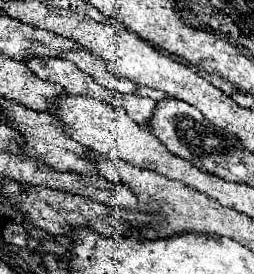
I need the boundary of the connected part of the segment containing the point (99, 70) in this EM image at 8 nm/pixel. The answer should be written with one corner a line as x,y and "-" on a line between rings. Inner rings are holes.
74,50
74,52
68,52
62,56
64,60
70,60
74,62
82,72
90,74
98,84
110,88
110,90
118,90
118,92
124,92
124,94
136,94
138,92
138,84
134,84
132,80
124,78
124,76
118,76
118,74
112,74
104,62
100,62
100,58
92,58
92,54
84,52
84,50

